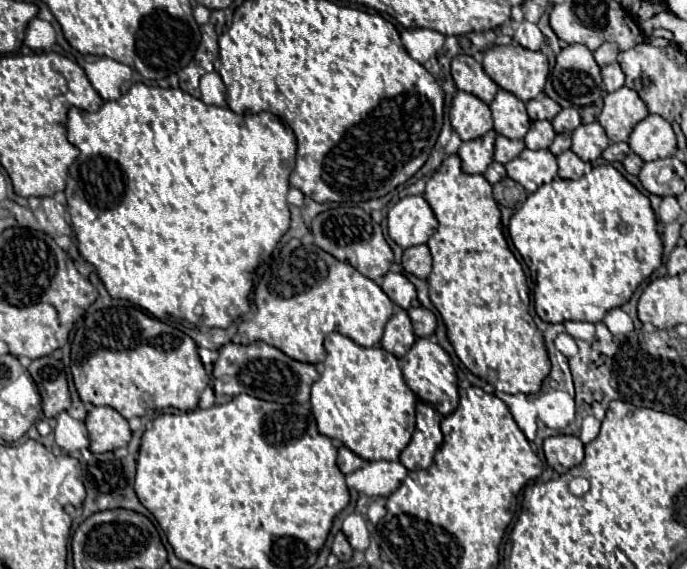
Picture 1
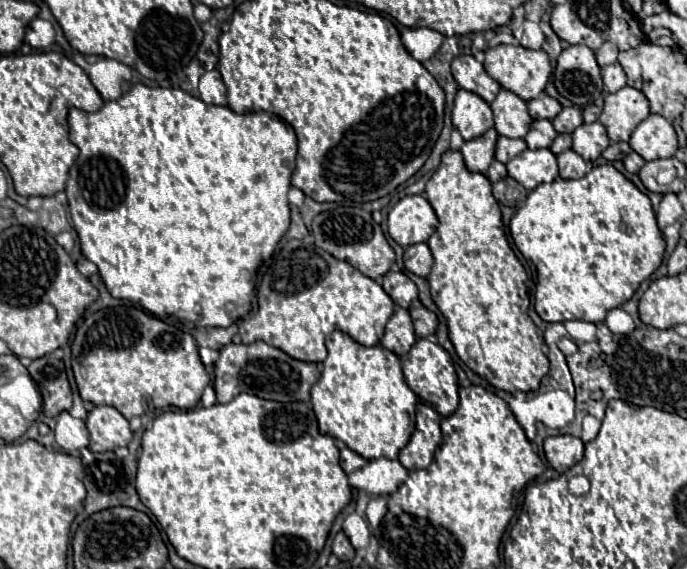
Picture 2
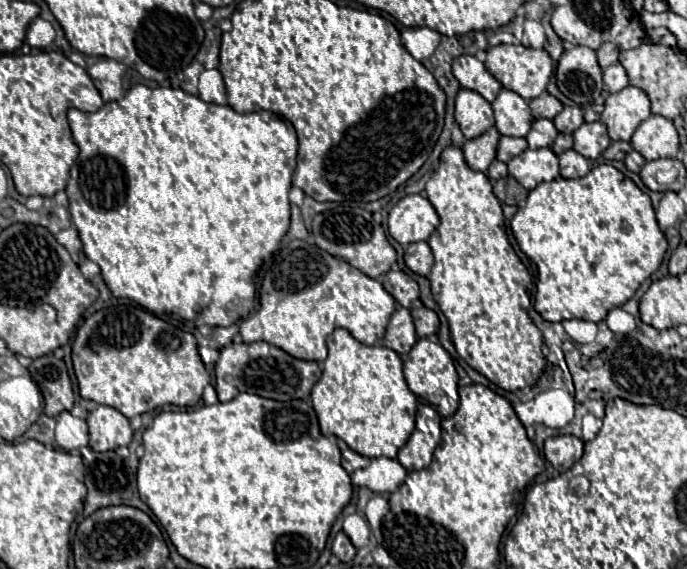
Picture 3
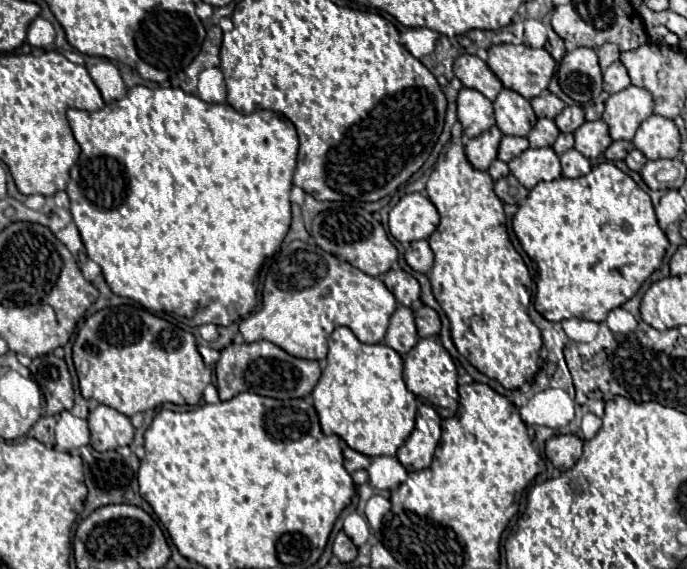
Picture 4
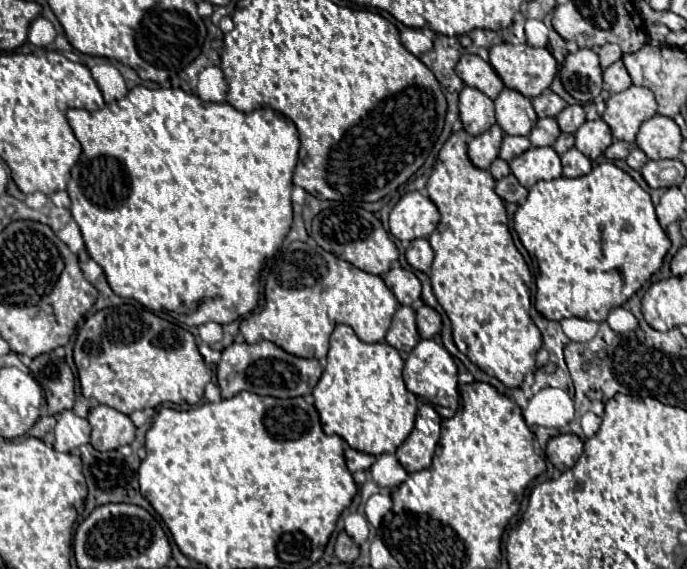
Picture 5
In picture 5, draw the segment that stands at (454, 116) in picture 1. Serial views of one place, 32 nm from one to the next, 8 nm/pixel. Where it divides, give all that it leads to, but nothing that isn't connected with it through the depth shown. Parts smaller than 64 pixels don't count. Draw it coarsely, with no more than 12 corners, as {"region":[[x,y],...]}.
{"region":[[476,88],[460,92],[464,130],[478,136],[496,124],[494,102]]}

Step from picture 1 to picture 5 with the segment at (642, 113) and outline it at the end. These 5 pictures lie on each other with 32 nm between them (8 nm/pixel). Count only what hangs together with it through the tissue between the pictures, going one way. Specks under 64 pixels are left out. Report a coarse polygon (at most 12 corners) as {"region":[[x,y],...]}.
{"region":[[630,86],[606,100],[602,120],[614,140],[634,142],[656,114],[648,88]]}

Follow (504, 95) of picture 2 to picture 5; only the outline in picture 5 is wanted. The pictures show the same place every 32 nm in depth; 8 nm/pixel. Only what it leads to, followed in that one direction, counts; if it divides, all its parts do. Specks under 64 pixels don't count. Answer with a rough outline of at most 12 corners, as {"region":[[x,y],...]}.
{"region":[[510,88],[498,94],[504,134],[528,136],[538,120],[530,100]]}

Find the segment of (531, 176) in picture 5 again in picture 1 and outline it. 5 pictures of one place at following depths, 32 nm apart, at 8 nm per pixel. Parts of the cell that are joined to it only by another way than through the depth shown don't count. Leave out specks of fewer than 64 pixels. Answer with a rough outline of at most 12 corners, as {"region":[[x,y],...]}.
{"region":[[528,150],[504,168],[508,178],[536,192],[558,172],[550,150]]}

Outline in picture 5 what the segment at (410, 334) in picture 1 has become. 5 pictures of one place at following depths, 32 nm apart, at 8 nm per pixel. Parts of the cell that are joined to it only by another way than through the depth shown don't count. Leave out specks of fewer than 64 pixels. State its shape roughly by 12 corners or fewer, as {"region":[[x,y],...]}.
{"region":[[398,306],[386,342],[408,354],[420,336],[416,314]]}

